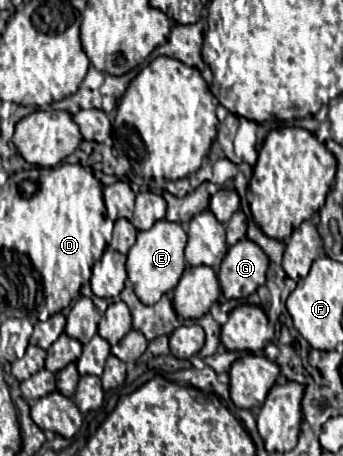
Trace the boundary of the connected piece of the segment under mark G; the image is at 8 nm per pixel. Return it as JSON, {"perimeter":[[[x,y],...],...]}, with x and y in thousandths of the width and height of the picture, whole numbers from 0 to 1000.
{"perimeter":[[[723,522],[700,526],[700,535],[665,544],[665,557],[636,592],[647,645],[682,658],[723,654],[752,636],[752,627],[770,623],[776,592],[781,561],[764,553],[764,544]]]}

